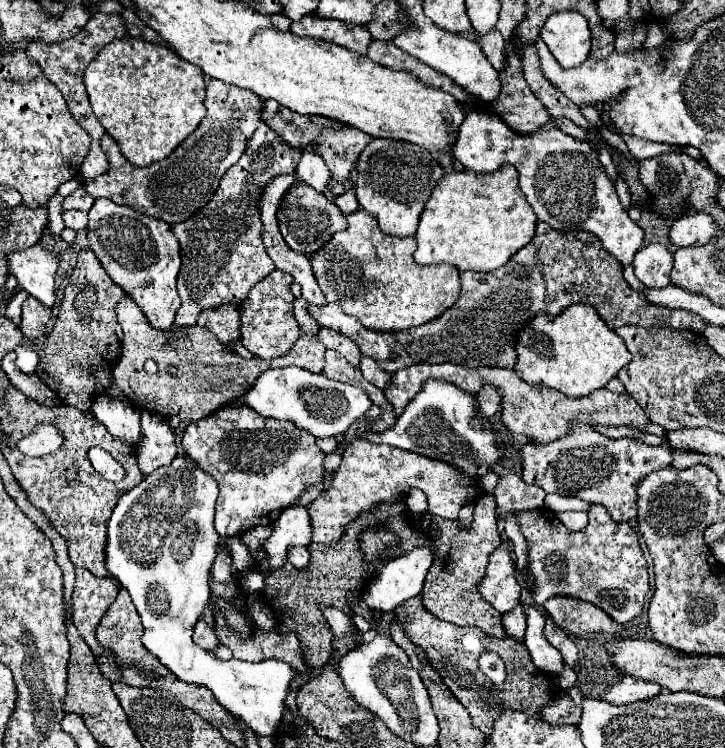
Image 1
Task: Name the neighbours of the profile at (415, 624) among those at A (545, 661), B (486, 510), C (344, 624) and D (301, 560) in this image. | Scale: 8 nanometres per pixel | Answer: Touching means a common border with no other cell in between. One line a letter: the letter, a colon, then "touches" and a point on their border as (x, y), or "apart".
A: touches (534, 664)
B: touches (456, 624)
C: apart
D: apart

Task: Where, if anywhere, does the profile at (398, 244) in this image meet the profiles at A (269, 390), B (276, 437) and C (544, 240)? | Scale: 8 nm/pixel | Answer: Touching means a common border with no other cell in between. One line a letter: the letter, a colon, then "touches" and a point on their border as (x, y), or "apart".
A: apart
B: apart
C: touches (403, 329)

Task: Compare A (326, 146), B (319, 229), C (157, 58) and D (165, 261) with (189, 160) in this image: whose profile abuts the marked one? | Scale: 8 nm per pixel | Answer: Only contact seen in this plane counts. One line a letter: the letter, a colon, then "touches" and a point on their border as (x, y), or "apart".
A: touches (261, 111)
B: apart
C: touches (174, 148)
D: touches (134, 208)

